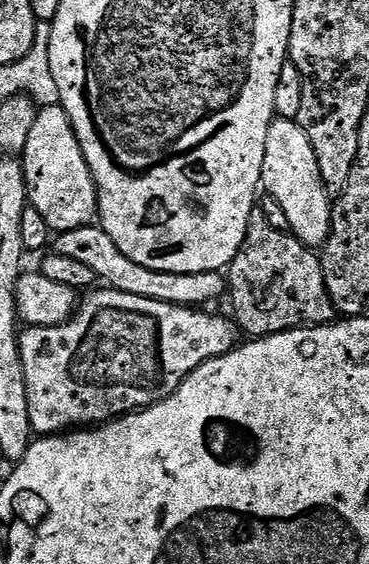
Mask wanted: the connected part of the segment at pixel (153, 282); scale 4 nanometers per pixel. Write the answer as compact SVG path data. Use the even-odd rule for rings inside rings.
M95 223L82 226L78 230L66 230L59 233L54 240L54 250L66 258L75 258L85 266L94 270L97 281L107 287L138 294L138 298L154 298L167 304L183 304L185 306L212 306L220 295L229 291L228 281L223 271L203 272L202 274L170 274L158 270L146 270L146 266L138 266L131 258L126 258L118 246L114 246L114 238L106 234L106 230Z

